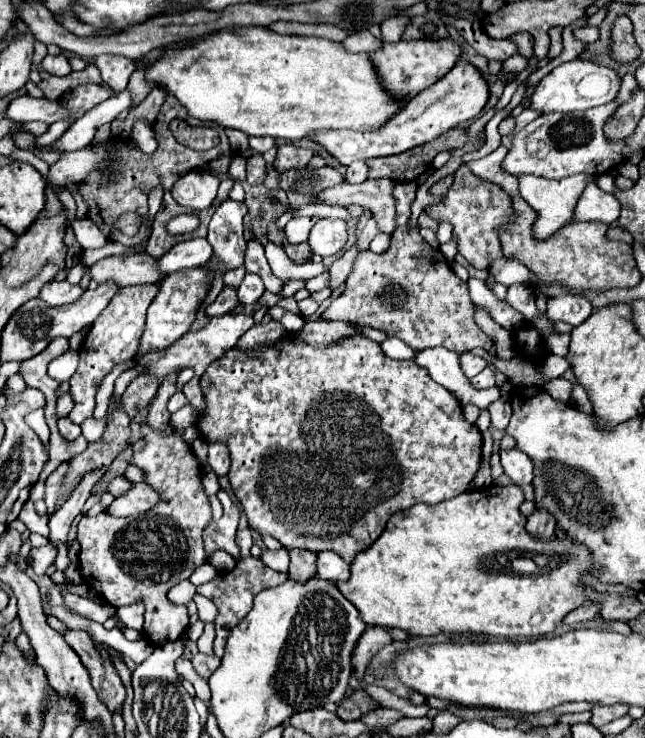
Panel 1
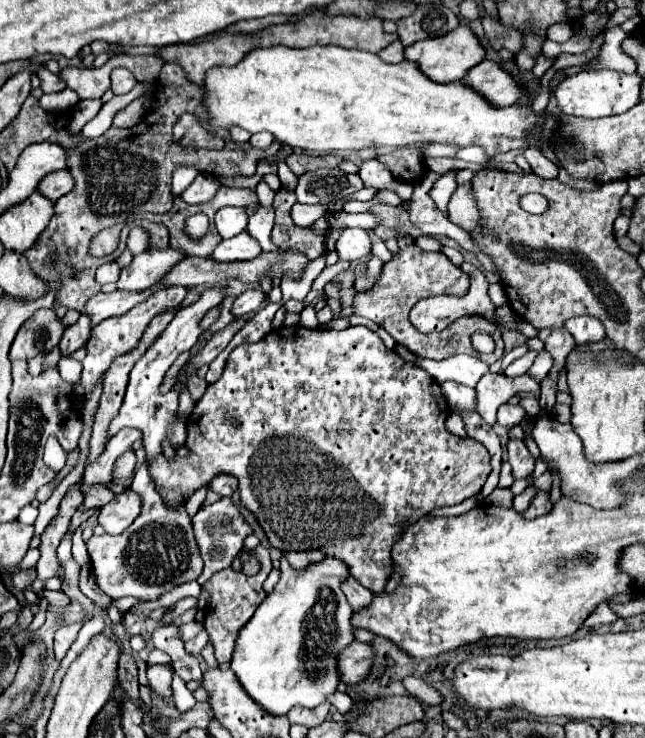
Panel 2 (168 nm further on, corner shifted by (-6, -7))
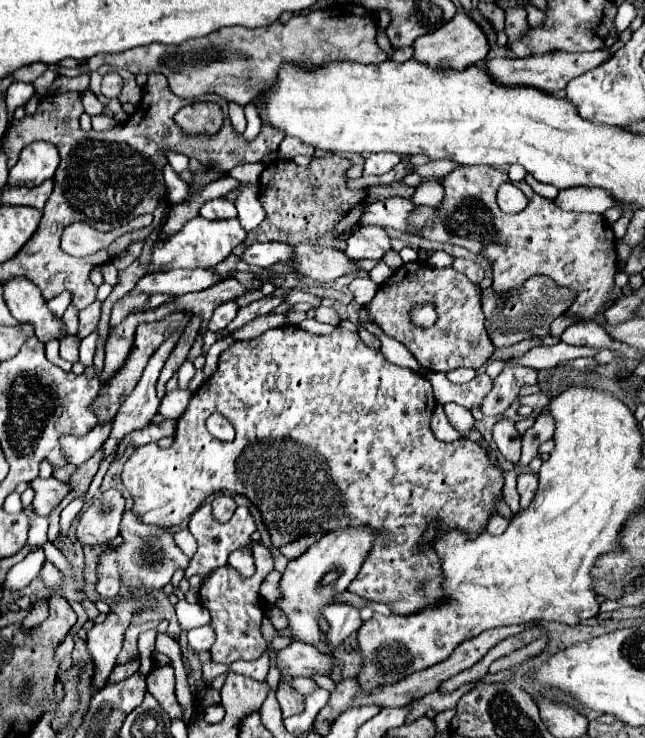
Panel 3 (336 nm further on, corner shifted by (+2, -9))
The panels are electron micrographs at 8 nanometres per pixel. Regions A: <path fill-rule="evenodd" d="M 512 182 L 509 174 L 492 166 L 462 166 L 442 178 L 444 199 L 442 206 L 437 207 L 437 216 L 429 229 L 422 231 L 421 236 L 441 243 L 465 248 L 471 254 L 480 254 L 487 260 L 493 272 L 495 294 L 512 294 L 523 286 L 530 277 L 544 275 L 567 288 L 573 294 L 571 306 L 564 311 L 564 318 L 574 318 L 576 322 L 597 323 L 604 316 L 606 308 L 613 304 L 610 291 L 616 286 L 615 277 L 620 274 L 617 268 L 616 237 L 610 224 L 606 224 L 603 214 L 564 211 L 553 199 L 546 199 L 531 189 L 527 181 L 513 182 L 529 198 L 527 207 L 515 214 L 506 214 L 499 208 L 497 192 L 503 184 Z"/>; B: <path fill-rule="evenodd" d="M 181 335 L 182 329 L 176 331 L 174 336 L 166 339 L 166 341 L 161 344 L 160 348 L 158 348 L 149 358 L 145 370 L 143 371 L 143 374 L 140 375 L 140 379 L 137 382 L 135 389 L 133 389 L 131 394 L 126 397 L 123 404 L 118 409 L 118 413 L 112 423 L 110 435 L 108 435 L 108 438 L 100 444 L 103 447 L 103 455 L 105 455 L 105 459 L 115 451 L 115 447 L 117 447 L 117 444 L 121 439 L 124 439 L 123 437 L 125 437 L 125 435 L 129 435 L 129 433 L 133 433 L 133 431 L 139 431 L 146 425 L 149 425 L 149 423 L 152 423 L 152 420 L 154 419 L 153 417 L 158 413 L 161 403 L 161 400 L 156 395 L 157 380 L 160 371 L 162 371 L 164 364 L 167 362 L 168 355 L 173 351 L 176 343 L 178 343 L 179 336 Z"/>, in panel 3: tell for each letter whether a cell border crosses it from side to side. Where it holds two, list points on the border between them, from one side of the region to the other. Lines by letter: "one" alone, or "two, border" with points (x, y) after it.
A: one
B: one

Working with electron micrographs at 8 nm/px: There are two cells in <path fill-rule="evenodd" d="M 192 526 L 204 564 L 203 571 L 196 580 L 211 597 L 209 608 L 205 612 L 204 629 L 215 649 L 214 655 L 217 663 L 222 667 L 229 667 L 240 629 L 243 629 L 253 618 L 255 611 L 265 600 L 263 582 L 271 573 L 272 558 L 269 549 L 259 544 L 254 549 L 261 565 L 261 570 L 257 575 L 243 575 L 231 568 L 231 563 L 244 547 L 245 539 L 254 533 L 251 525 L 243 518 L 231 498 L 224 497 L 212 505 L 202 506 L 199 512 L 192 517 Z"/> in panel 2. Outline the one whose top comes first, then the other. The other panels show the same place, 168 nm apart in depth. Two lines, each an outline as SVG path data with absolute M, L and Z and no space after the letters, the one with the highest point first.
M221 498L212 505L201 507L199 512L192 517L194 537L203 560L203 571L196 579L199 585L205 584L215 572L231 567L236 555L242 551L243 543L253 529L249 522L243 518L240 510L231 498Z
M259 544L255 549L256 557L260 561L261 570L257 575L247 576L231 567L215 572L212 577L202 585L202 588L209 593L211 601L205 612L204 629L213 644L215 659L222 667L229 667L231 664L232 652L239 637L240 629L253 618L259 605L265 600L266 593L263 591L263 582L272 570L272 558L267 547Z

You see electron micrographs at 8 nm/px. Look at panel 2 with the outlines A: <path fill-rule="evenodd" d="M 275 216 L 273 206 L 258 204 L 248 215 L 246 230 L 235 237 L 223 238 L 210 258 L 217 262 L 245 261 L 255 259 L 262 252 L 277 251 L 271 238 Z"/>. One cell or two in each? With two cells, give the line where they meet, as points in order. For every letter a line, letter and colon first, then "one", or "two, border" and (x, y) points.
A: two, border (246, 229), (256, 240), (264, 251)

